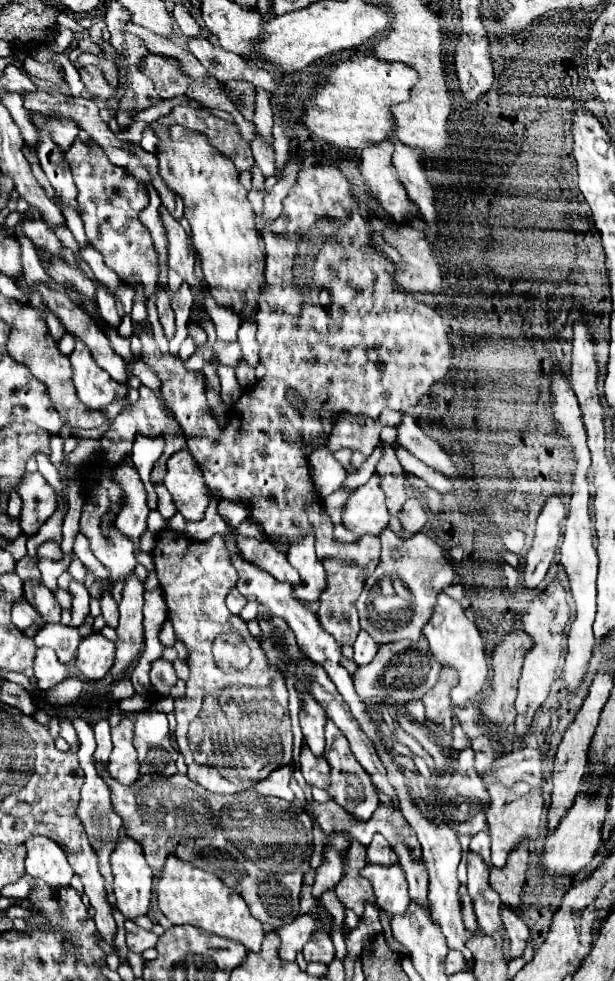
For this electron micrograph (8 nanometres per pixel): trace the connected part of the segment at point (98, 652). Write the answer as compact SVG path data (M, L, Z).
M89 634L77 648L77 668L85 680L103 678L115 660L115 644L103 634Z

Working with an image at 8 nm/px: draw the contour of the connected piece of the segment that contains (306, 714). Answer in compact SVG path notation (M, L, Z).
M307 696L299 718L305 744L311 748L311 752L315 752L315 756L321 756L325 752L325 722L327 722L325 710L319 708L319 704L311 696Z

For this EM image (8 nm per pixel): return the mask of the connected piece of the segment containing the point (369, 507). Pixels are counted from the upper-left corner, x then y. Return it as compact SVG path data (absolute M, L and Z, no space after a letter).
M377 472L347 500L343 524L357 536L379 536L379 532L387 528L389 512L385 508L385 494L381 490L381 476Z

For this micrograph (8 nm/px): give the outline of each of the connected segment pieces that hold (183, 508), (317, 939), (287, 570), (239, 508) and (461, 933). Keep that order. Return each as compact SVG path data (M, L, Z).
M179 450L167 460L165 486L185 520L201 520L209 504L209 490L201 464L189 450Z
M323 924L313 936L311 940L305 944L303 948L303 956L307 962L325 962L329 964L335 956L335 948L329 936L329 924Z
M233 532L233 540L241 558L247 560L249 564L269 572L279 582L291 582L291 584L301 582L297 570L289 564L287 556L279 552L271 540L247 538L247 536L241 536L239 532Z
M223 500L223 502L219 502L219 514L233 528L237 528L247 518L247 508L243 508L243 504L227 504L227 500Z
M453 830L449 832L431 832L431 840L425 838L425 842L421 842L423 846L423 858L427 862L427 870L429 870L429 910L431 916L435 916L435 922L439 922L441 932L447 938L447 946L461 950L463 956L467 960L471 960L471 952L467 950L465 942L467 942L467 930L463 926L463 914L461 914L461 902L459 902L459 880L457 880L457 864L461 860L461 846L457 840L457 834Z

